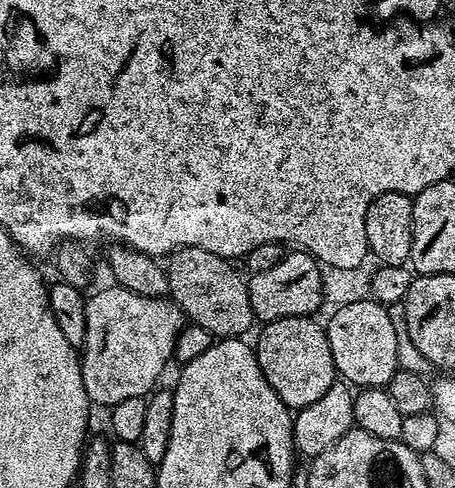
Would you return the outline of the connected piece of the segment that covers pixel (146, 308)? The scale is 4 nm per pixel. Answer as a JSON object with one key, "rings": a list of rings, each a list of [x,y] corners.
{"rings":[[[112,288],[99,290],[94,297],[90,296],[85,302],[87,335],[85,344],[80,346],[79,356],[83,387],[94,406],[111,407],[115,403],[123,403],[123,399],[135,399],[152,394],[165,364],[174,360],[173,348],[187,321],[176,302],[168,296],[148,297],[130,289]]]}

